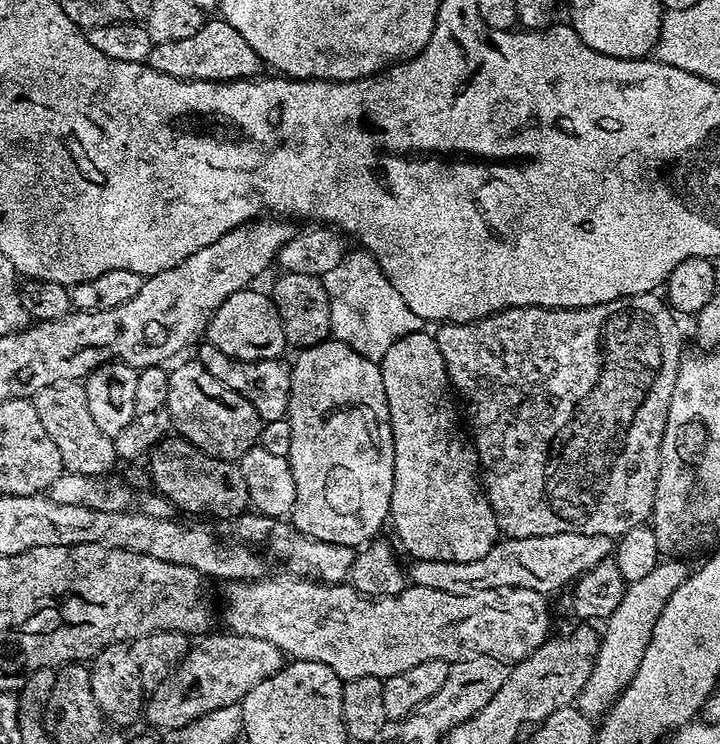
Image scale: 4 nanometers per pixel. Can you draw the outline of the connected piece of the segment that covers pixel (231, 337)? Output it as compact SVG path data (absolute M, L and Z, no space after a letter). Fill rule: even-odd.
M252 291L230 294L230 298L218 306L207 328L207 343L233 360L279 360L285 355L284 348L289 347L289 342L276 301L267 291Z

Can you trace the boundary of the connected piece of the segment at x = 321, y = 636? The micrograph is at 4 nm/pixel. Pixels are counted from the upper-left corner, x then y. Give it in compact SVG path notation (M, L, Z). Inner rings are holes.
M271 578L255 580L238 580L227 585L228 593L224 596L224 620L229 629L237 636L249 636L250 638L266 638L266 642L274 642L281 652L287 654L292 660L309 660L310 662L322 662L338 674L338 678L345 682L354 678L366 678L376 676L385 681L390 676L397 675L396 664L404 664L405 669L427 665L427 660L448 660L455 661L465 654L475 654L478 656L493 656L496 660L505 662L517 662L534 654L545 641L549 639L548 627L552 624L552 616L548 613L549 597L542 592L524 588L487 588L477 587L475 592L470 594L446 594L442 590L430 590L429 588L417 588L406 586L396 596L382 596L379 598L369 598L351 583L342 584L321 584L311 578L295 578L296 580L270 580Z

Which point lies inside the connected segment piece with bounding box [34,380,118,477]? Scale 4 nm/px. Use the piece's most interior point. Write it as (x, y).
(87, 450)

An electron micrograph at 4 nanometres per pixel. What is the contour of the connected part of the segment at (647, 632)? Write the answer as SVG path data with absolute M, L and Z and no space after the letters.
M657 566L650 575L642 578L642 582L628 584L624 600L615 614L610 617L610 624L613 624L612 644L601 643L600 653L596 656L595 669L590 677L591 691L596 691L596 696L600 700L605 702L615 700L636 676L640 660L647 652L648 643L652 641L652 626L660 618L664 601L690 575L689 569L664 567Z

